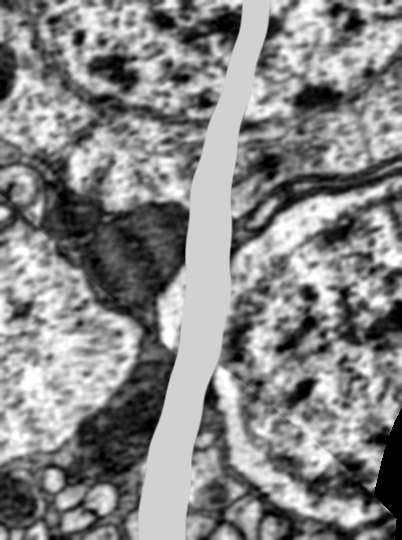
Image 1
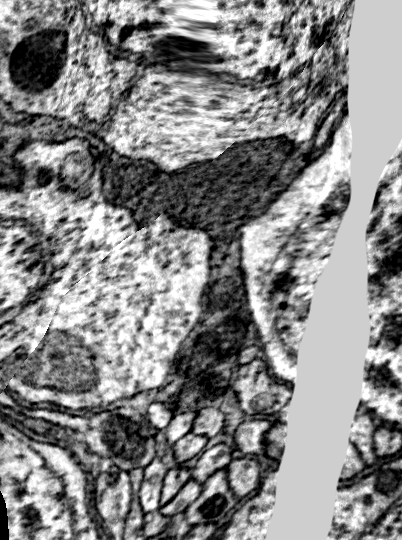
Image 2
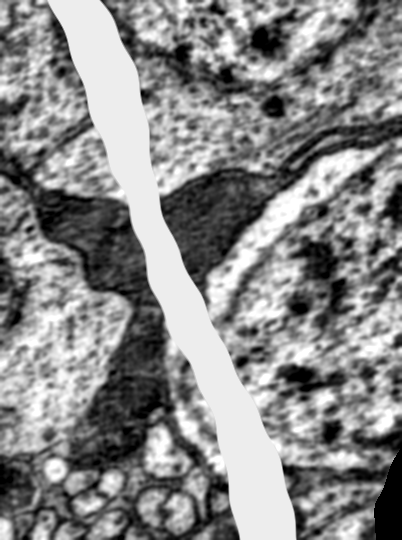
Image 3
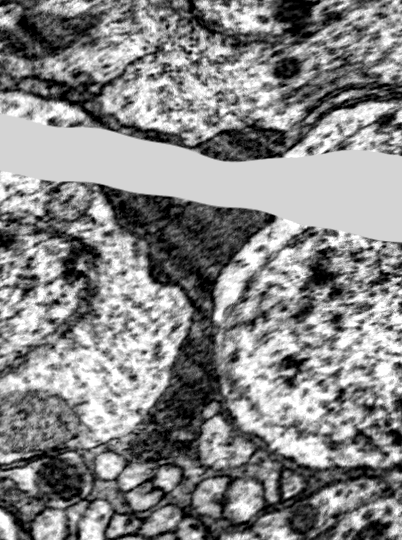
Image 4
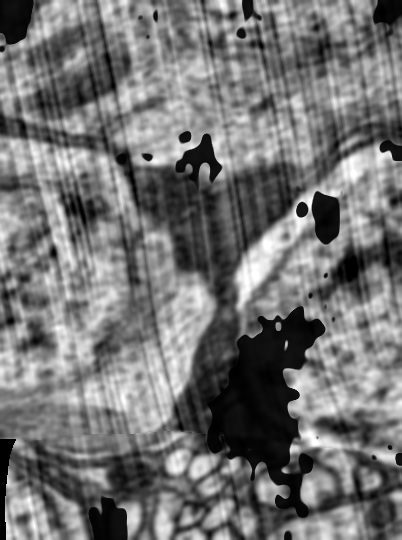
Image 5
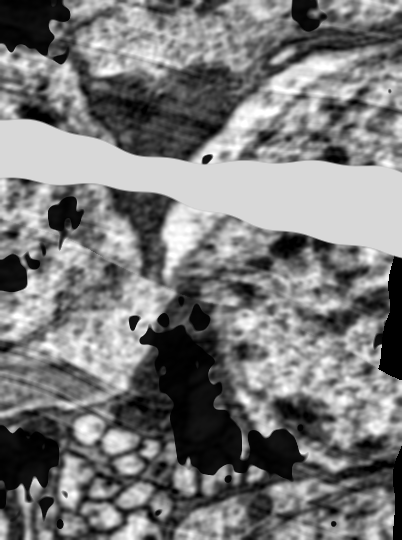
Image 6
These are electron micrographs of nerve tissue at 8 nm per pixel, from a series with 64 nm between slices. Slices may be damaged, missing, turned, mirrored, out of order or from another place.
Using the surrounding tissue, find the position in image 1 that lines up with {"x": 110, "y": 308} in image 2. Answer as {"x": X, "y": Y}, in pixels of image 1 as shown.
{"x": 19, "y": 378}

